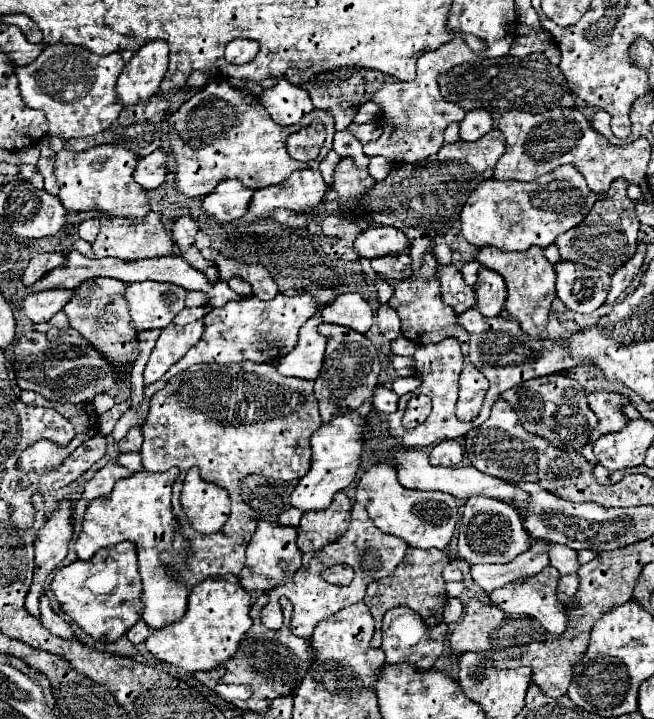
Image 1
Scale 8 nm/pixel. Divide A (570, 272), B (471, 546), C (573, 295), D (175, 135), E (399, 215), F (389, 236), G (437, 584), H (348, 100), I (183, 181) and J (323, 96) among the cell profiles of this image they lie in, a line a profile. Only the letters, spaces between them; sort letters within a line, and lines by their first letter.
A C
B
D I
E
F
G
H J

